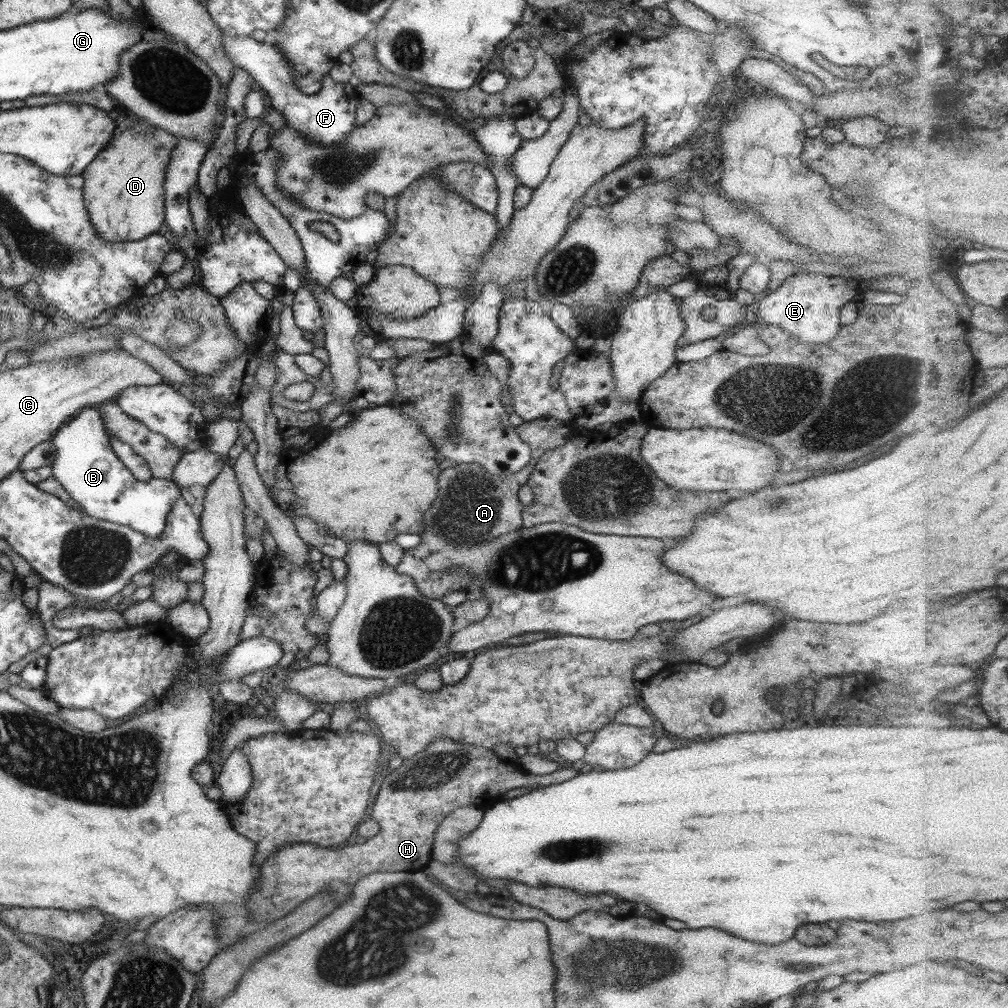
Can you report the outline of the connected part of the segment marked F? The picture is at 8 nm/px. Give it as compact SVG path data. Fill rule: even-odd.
M221 32L221 46L227 60L231 60L231 64L236 68L245 70L264 90L272 108L275 108L275 112L279 112L279 116L285 120L286 128L317 146L337 144L352 132L359 96L348 84L337 83L326 73L321 76L322 88L319 92L301 94L293 84L295 81L293 66L281 56L281 52L276 50L274 44L259 43L249 35L227 35Z

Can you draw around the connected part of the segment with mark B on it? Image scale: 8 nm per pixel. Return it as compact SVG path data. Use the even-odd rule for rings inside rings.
M96 406L81 408L71 420L61 424L51 444L57 452L50 465L51 477L87 516L133 528L147 538L159 538L173 501L181 496L180 488L172 481L159 478L137 481L111 450L109 435Z

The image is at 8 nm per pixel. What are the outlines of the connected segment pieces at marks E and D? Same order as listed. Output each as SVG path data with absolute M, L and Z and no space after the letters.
M808 272L791 274L767 296L757 298L757 316L763 324L777 326L801 343L826 344L839 331L839 309L858 292L858 282L854 279Z
M118 106L115 132L107 146L81 172L83 202L91 226L105 242L141 240L158 233L164 224L163 179L169 155L177 138L147 124L123 106Z

